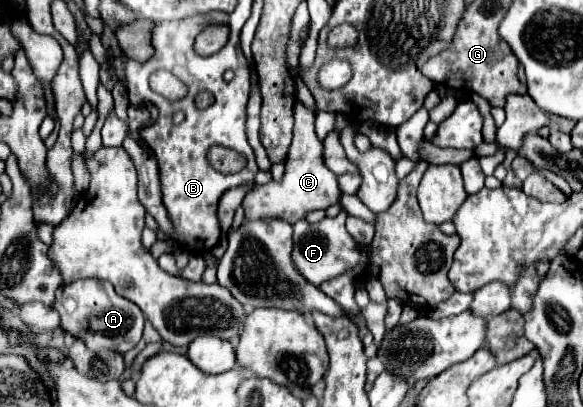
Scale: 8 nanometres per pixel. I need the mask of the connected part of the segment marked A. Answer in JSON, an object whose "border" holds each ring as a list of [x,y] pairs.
{"border":[[[85,278],[65,284],[61,296],[53,302],[53,308],[61,316],[63,332],[81,338],[89,350],[115,350],[119,354],[131,350],[141,340],[141,310],[137,304],[119,296],[105,280]]]}

